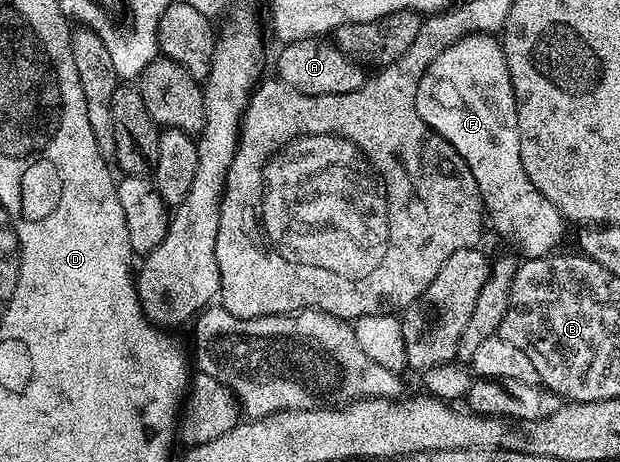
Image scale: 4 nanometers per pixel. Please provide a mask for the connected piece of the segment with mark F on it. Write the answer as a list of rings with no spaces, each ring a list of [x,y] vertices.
[[[466,34],[456,44],[452,44],[424,72],[420,84],[416,88],[416,112],[420,112],[420,120],[428,124],[435,134],[440,135],[466,161],[472,176],[482,193],[482,205],[485,213],[494,221],[494,226],[506,238],[511,238],[526,258],[545,258],[559,249],[562,237],[566,234],[568,223],[562,214],[528,180],[528,172],[524,172],[524,160],[520,160],[520,124],[518,109],[514,99],[514,89],[510,83],[510,73],[506,57],[502,51],[502,43],[493,34]]]

